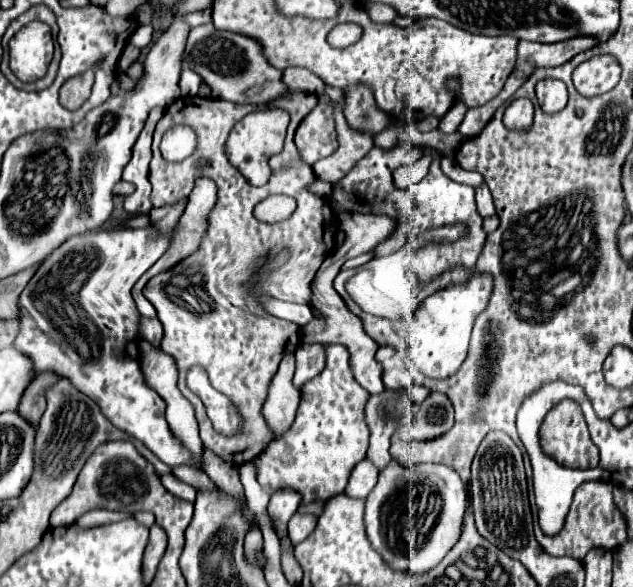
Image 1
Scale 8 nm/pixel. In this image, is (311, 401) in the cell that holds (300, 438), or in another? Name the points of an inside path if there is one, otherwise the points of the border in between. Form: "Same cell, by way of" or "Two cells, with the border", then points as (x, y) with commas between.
Same cell, by way of (309, 420)

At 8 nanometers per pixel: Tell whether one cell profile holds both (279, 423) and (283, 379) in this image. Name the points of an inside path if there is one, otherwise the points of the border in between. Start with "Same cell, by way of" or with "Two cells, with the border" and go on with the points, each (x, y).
Same cell, by way of (277, 402)

